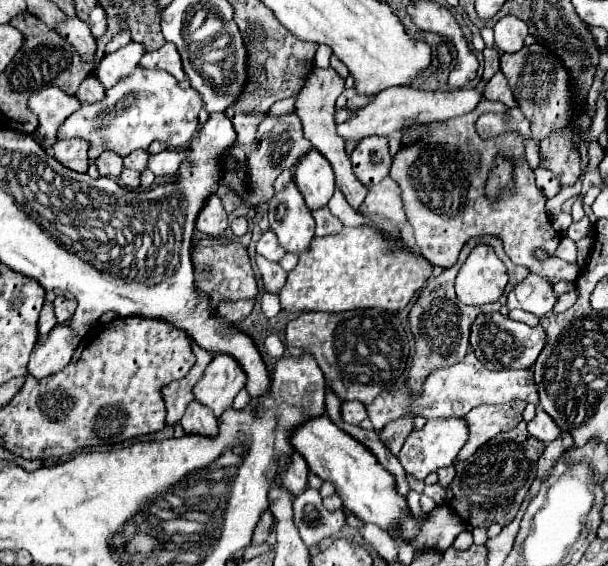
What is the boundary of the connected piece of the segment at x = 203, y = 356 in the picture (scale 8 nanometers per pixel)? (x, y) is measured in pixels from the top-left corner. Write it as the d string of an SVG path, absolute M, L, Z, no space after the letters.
M189 337L191 341L191 349L197 357L195 365L191 367L191 371L179 379L179 381L173 381L169 383L165 389L163 389L163 399L165 399L165 405L167 405L167 425L173 427L185 413L187 409L187 403L193 399L193 387L195 383L201 379L205 367L213 361L215 355L211 355L211 351L203 351L199 349L199 345Z

